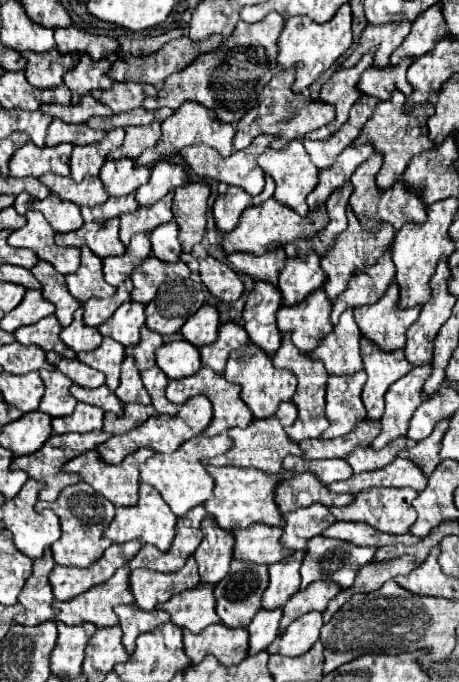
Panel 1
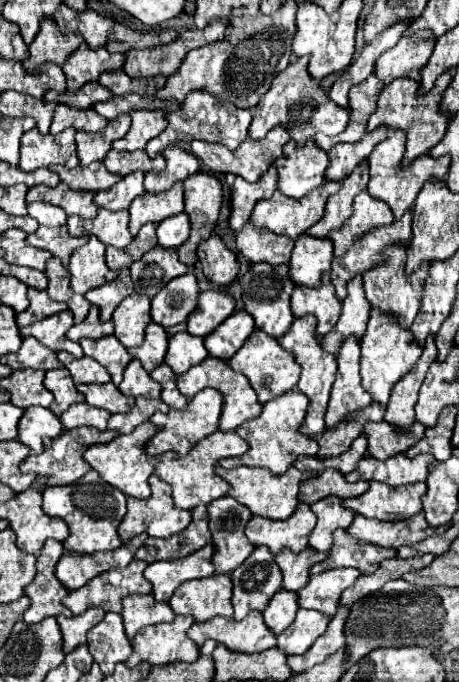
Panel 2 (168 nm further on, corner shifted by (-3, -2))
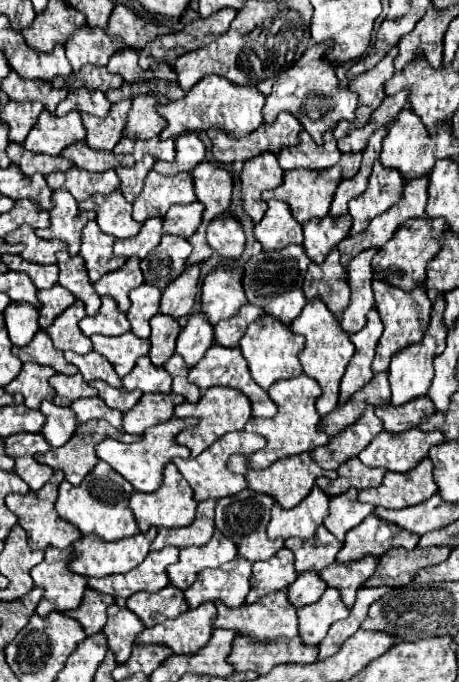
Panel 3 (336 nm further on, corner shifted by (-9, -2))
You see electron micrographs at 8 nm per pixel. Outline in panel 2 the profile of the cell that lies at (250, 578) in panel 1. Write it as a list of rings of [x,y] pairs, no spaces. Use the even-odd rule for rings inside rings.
[[[257,547],[233,573],[233,609],[235,621],[251,611],[263,611],[269,599],[281,589],[281,571],[267,547]]]

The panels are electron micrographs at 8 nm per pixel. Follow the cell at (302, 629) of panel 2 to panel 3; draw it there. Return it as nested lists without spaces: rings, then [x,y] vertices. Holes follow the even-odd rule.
[[[327,587],[325,593],[311,605],[299,611],[299,635],[305,643],[321,643],[329,627],[349,615],[347,605],[341,599],[339,589]]]

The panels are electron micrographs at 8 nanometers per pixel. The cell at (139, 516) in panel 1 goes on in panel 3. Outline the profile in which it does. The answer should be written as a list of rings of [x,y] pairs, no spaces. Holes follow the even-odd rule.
[[[167,463],[163,469],[163,483],[159,489],[155,489],[153,493],[141,493],[141,491],[133,491],[131,499],[129,499],[129,507],[137,519],[139,529],[145,533],[151,525],[155,527],[185,527],[187,523],[191,523],[195,519],[195,509],[197,509],[197,501],[193,499],[193,491],[191,487],[185,483],[185,479],[179,475],[177,467],[173,463]]]

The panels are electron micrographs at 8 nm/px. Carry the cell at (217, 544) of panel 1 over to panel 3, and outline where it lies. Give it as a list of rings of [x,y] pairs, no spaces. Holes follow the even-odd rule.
[[[243,489],[237,495],[223,497],[217,501],[215,525],[223,535],[227,535],[237,545],[239,557],[245,557],[251,561],[263,561],[263,559],[273,557],[283,547],[283,539],[269,539],[267,537],[267,525],[271,519],[273,505],[275,505],[275,499],[271,495],[257,493],[251,489]]]

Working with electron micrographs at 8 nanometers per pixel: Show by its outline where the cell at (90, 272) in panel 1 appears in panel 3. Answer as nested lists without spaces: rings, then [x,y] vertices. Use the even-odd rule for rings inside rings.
[[[97,221],[87,223],[87,227],[83,231],[81,255],[85,259],[85,267],[89,271],[91,283],[95,283],[105,273],[117,271],[127,261],[125,257],[117,257],[113,253],[113,243],[115,243],[115,237],[99,231]]]

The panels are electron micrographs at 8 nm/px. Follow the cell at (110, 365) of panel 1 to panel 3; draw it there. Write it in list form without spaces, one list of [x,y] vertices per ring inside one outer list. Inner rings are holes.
[[[123,333],[117,337],[105,337],[105,335],[91,335],[93,349],[109,359],[109,363],[115,367],[119,377],[125,377],[137,363],[141,355],[147,355],[151,349],[149,339],[141,339],[137,335]]]

